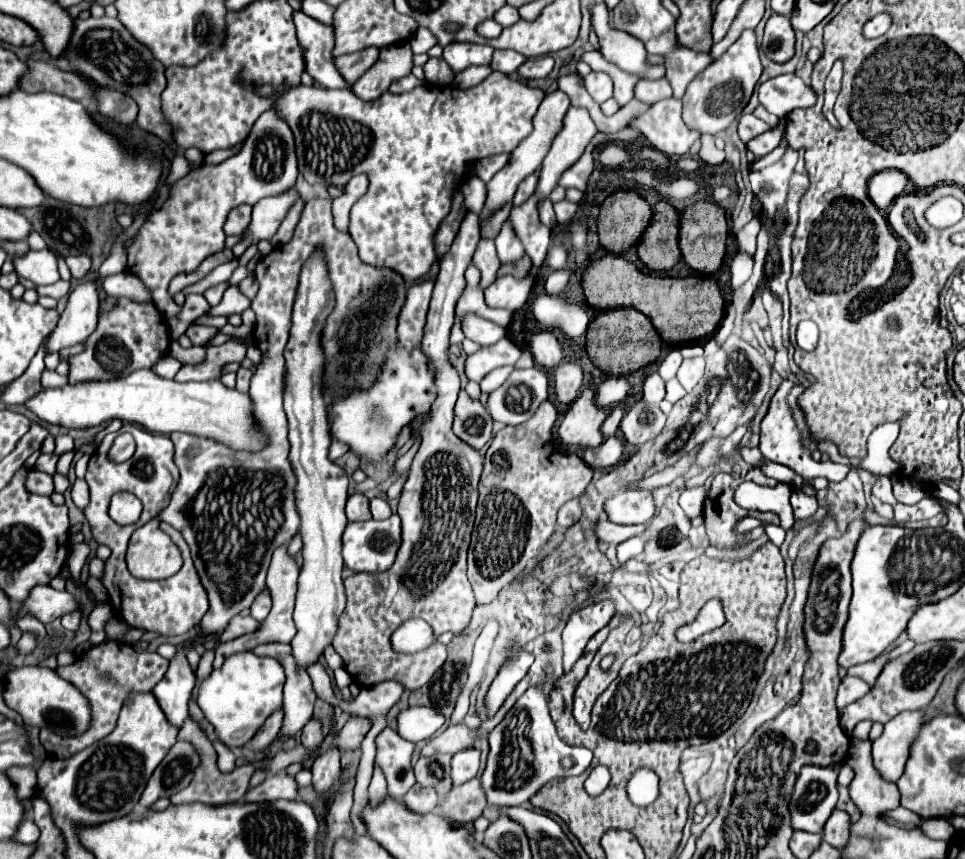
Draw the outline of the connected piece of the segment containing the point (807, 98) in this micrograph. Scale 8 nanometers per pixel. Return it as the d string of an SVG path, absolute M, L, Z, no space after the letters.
M783 74L769 78L759 86L759 102L767 112L785 118L795 108L809 108L817 100L817 94L797 74Z

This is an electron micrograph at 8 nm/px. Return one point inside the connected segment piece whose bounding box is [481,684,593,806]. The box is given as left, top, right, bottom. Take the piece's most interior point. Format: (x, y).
(525, 752)

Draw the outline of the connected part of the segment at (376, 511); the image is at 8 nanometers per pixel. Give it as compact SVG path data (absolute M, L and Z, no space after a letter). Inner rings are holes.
M373 498L371 500L371 514L373 514L373 520L385 520L385 518L389 518L393 514L391 506L389 506L389 500Z

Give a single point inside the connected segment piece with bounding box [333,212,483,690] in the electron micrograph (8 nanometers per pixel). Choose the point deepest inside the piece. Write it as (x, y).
(429, 580)

